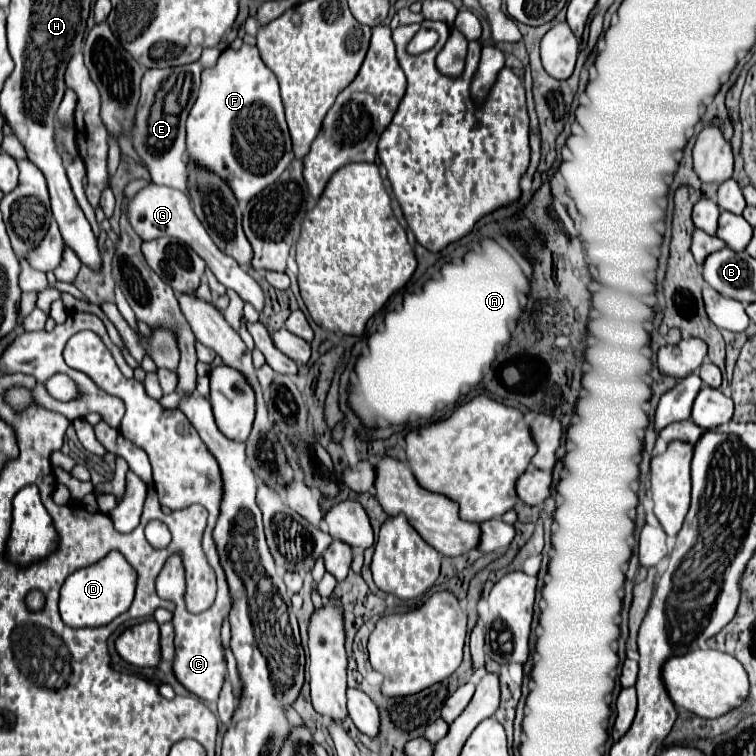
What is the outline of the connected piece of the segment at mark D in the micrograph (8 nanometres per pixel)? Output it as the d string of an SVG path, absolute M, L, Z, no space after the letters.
M111 552L101 562L73 572L61 588L59 610L61 610L63 622L71 628L109 624L111 620L115 620L119 614L123 614L129 608L135 594L135 578L137 576L133 568L119 552Z

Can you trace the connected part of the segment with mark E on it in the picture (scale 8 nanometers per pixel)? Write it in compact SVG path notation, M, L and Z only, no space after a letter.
M205 48L201 58L193 64L175 68L149 68L141 80L141 102L137 110L133 146L145 160L151 180L169 188L187 192L187 168L185 168L185 120L195 104L199 92L201 70L213 66L221 54L221 48Z

